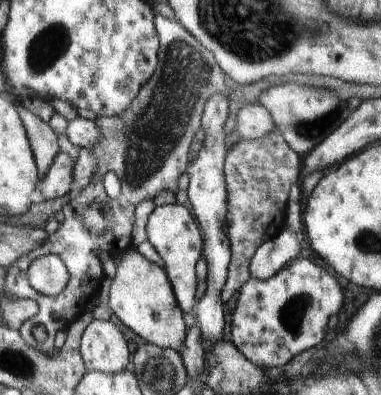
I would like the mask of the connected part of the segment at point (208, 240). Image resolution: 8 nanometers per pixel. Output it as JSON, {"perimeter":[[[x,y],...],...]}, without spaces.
{"perimeter":[[[215,93],[206,101],[204,107],[204,144],[196,155],[196,159],[188,165],[188,177],[190,177],[187,189],[194,215],[200,222],[200,227],[204,231],[203,250],[205,260],[207,261],[207,276],[204,279],[203,287],[200,290],[199,298],[195,305],[197,325],[200,328],[203,346],[205,347],[205,371],[201,378],[205,379],[209,374],[207,359],[211,354],[211,349],[222,340],[222,329],[224,329],[224,314],[222,311],[223,301],[221,300],[221,291],[225,287],[227,280],[227,271],[231,260],[231,247],[227,236],[225,217],[227,214],[227,183],[225,182],[225,157],[227,156],[226,133],[223,129],[228,119],[228,101],[229,97]]]}

